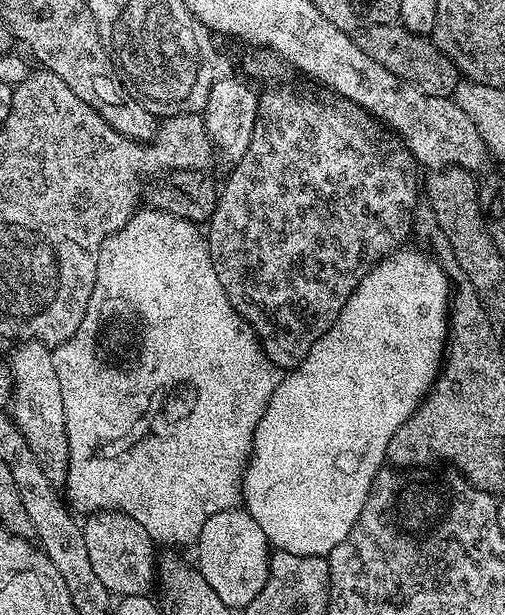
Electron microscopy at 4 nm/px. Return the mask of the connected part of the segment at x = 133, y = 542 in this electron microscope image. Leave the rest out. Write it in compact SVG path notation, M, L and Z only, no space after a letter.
M103 510L85 519L82 535L84 544L88 547L88 560L92 560L92 568L96 572L96 577L104 583L104 588L110 590L111 595L119 599L130 596L144 597L155 589L156 557L154 558L154 550L156 550L156 543L150 539L148 532L144 532L144 528L140 528L140 524L136 524L136 520L132 520L127 514L117 510Z

